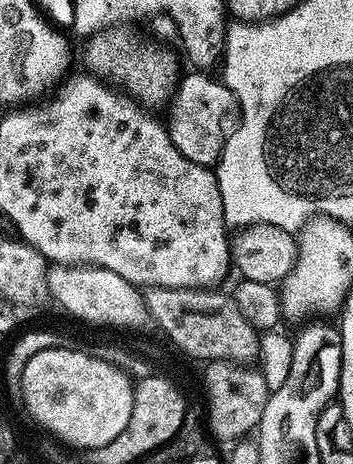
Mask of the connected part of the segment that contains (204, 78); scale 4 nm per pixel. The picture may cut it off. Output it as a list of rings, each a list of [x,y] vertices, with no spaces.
[[[192,70],[189,73],[188,77],[185,75],[179,81],[170,106],[172,126],[169,125],[169,135],[176,149],[186,158],[190,158],[190,162],[215,166],[220,163],[225,144],[236,129],[240,118],[240,104],[235,94],[219,79],[211,80],[208,77],[211,75],[200,70]]]

